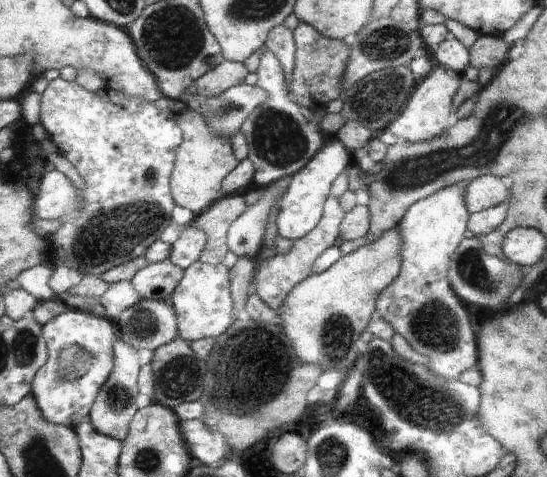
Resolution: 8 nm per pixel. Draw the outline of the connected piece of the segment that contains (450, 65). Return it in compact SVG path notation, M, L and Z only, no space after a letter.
M451 35L439 45L429 45L426 50L435 66L451 69L459 75L469 67L469 51Z

